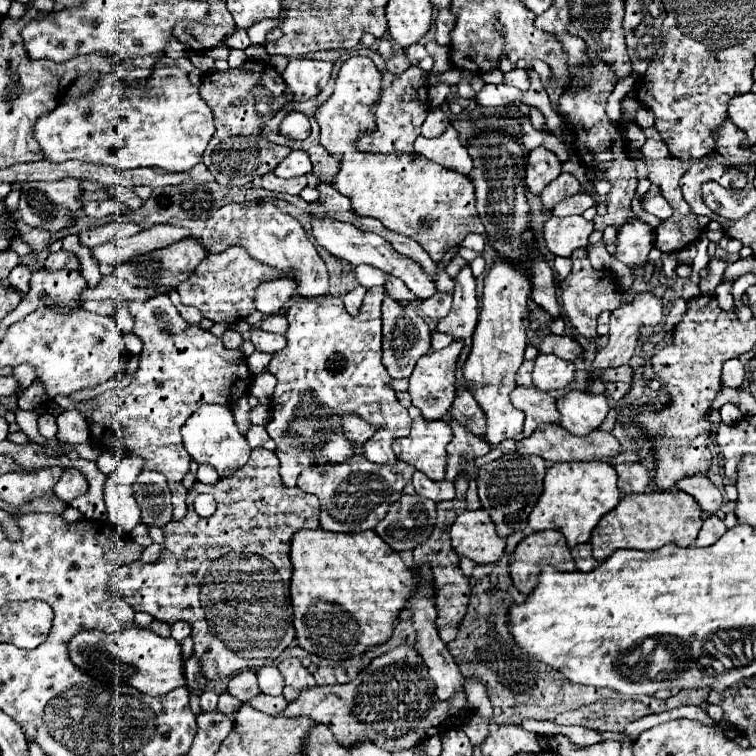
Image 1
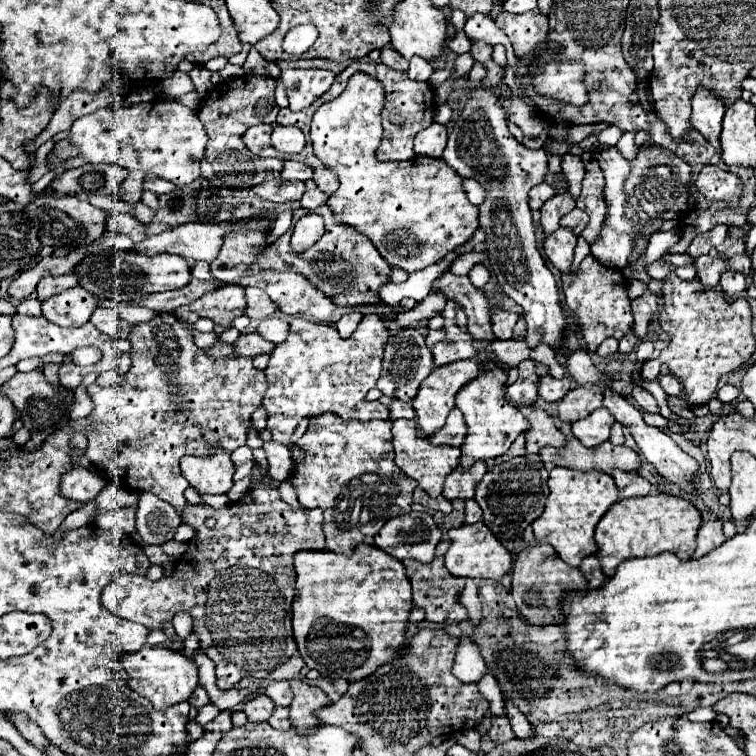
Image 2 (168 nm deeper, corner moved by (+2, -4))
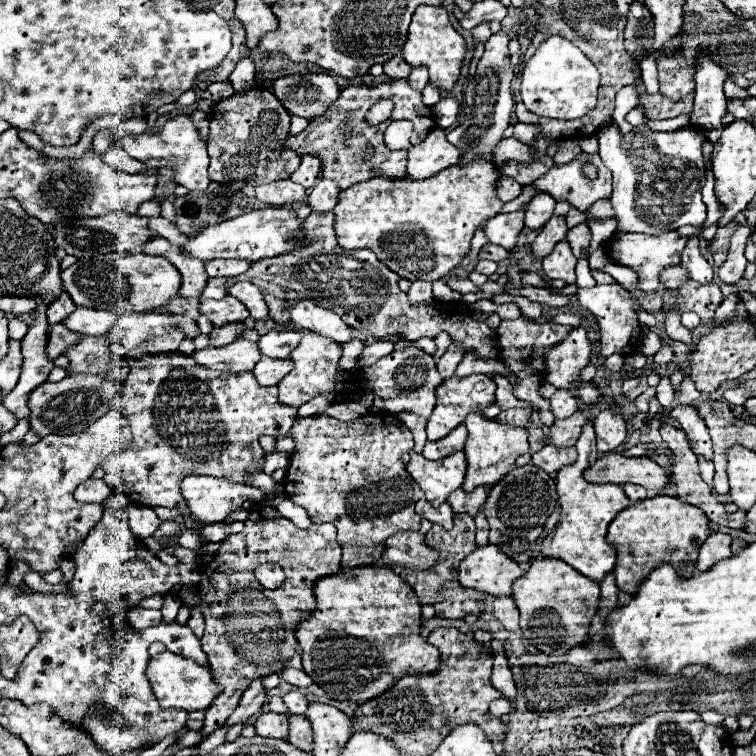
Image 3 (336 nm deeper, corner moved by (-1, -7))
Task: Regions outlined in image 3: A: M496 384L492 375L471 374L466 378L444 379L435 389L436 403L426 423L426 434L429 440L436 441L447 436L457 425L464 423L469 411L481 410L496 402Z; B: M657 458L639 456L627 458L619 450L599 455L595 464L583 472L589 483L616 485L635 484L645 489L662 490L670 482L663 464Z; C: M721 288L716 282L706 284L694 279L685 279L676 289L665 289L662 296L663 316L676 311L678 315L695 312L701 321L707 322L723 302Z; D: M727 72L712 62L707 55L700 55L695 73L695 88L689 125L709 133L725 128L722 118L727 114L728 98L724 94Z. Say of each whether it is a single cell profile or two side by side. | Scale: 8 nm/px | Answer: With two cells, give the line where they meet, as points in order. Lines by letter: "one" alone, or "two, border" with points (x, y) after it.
A: one
B: one
C: one
D: one

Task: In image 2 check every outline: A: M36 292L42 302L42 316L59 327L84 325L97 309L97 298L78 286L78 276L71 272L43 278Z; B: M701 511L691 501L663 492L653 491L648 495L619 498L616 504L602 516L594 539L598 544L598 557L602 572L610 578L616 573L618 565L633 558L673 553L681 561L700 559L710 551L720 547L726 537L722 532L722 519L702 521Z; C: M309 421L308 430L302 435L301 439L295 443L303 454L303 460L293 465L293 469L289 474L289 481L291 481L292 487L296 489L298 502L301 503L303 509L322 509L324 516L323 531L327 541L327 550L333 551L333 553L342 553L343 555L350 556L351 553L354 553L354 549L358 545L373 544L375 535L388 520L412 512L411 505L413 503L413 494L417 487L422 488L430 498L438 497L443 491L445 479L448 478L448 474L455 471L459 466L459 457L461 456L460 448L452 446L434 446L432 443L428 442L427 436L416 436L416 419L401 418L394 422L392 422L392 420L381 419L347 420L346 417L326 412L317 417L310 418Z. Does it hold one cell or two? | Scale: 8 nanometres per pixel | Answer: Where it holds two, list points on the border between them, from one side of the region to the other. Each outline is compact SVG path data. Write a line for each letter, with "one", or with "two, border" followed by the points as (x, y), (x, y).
A: two, border (77, 286), (64, 289), (49, 296), (42, 302)
B: two, border (703, 522), (697, 530), (696, 547), (693, 557)
C: two, border (393, 422), (390, 432), (394, 462), (408, 476), (413, 478), (419, 486)

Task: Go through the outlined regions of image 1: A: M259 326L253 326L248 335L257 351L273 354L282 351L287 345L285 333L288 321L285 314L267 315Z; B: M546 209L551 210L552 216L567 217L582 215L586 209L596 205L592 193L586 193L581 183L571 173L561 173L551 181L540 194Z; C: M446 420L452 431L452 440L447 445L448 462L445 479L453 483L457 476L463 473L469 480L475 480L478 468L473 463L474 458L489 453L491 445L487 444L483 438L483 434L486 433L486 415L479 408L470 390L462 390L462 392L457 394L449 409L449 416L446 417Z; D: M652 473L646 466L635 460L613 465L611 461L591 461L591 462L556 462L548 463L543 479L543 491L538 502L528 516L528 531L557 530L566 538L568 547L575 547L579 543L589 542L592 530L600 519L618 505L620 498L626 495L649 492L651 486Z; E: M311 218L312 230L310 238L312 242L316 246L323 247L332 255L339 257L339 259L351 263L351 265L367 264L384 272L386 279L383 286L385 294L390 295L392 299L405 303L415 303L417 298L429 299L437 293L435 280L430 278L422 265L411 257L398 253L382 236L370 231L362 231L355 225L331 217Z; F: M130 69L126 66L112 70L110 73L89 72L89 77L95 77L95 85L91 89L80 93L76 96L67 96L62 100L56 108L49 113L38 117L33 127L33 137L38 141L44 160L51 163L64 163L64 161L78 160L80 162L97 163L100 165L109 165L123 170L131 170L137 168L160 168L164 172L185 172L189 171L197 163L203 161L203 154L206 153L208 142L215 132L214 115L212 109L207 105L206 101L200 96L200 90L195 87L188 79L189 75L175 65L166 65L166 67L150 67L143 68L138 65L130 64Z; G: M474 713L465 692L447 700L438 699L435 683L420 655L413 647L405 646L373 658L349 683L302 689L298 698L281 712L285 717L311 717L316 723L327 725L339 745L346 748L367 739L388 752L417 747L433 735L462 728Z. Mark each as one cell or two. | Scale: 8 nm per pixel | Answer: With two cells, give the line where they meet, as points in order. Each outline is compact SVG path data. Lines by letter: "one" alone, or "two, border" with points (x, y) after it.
A: two, border (258, 328), (271, 331), (284, 335)
B: two, border (583, 190), (566, 196), (551, 210)
C: two, border (448, 416), (454, 417), (469, 431), (482, 437)
D: two, border (614, 465), (616, 485), (621, 497)
E: two, border (385, 274), (389, 273), (397, 276), (416, 298)
F: one
G: one

